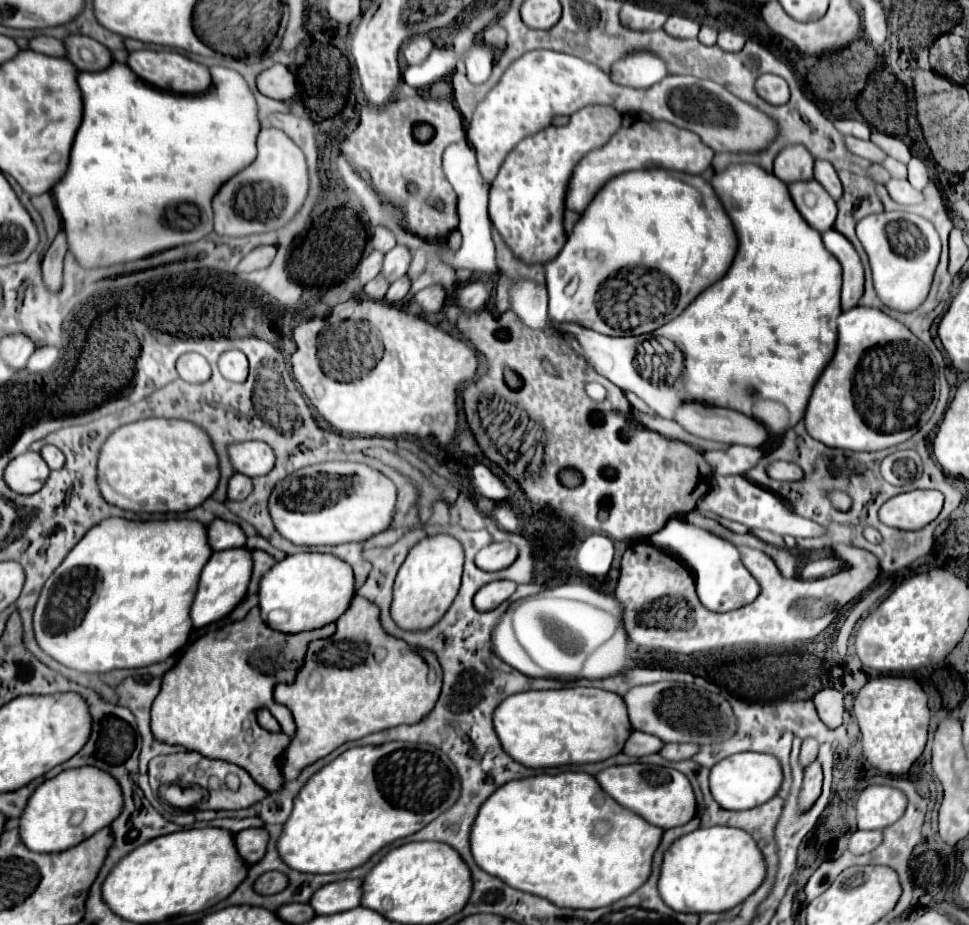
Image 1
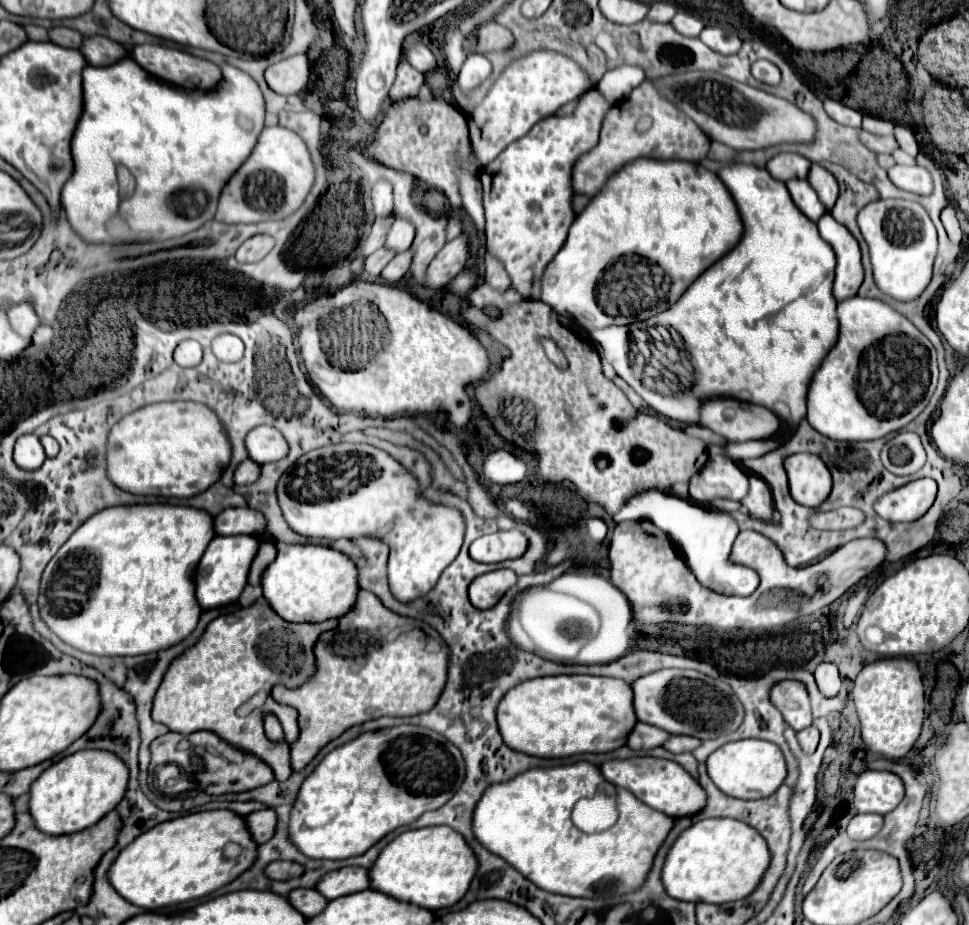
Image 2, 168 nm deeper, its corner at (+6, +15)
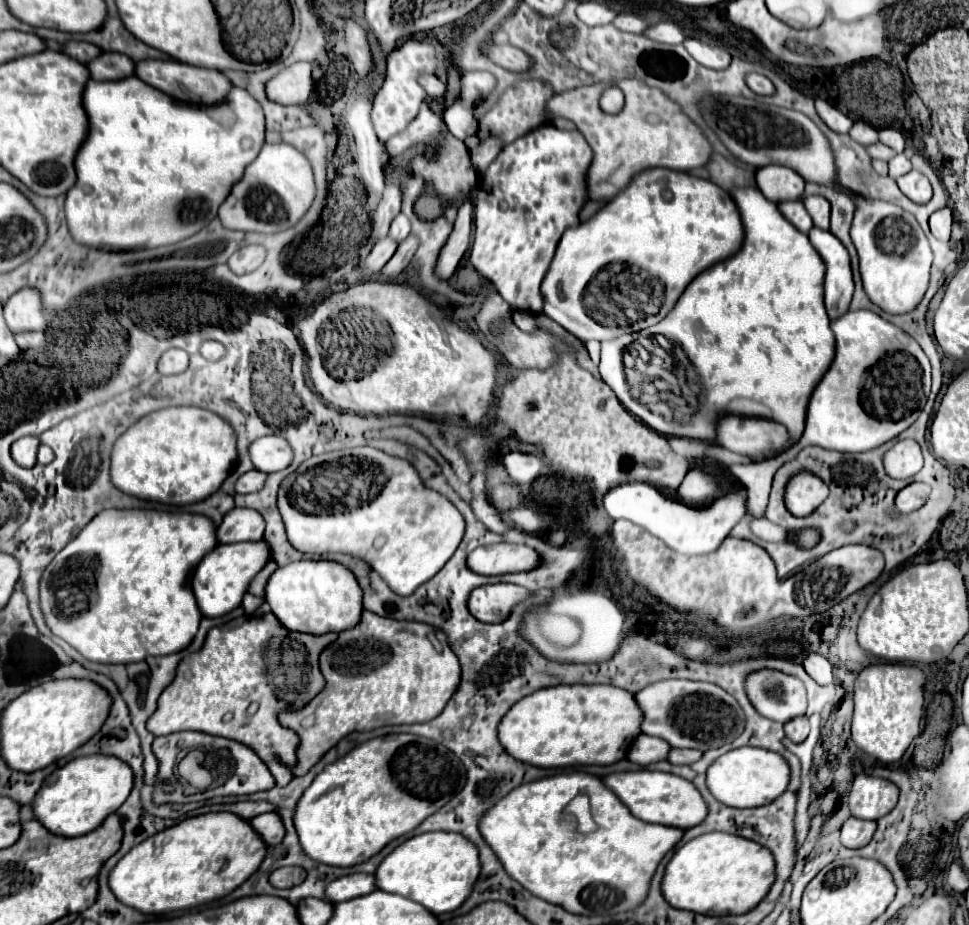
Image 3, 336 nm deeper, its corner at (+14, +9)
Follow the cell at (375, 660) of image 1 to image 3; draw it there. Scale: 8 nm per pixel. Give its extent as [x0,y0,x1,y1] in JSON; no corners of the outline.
[279,610,461,776]

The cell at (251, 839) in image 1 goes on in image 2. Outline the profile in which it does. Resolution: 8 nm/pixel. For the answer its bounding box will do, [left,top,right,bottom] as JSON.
[247,808,277,844]

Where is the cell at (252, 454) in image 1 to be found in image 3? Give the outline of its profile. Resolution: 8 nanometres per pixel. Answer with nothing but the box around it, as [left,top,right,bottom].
[249,436,293,474]

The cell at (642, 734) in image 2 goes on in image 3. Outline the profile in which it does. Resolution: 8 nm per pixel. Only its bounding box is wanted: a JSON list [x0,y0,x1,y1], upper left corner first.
[627,734,671,766]

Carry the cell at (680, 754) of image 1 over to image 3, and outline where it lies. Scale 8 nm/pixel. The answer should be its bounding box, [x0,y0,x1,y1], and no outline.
[669,748,703,764]

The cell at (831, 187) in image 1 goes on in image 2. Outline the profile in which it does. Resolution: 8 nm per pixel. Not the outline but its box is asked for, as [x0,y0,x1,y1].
[807,162,839,210]

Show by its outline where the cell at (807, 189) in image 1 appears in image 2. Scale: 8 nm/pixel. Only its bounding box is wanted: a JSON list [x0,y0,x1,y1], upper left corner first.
[787,180,827,222]

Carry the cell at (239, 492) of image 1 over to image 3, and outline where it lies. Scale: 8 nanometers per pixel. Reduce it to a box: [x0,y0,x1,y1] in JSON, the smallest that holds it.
[235,470,267,494]

